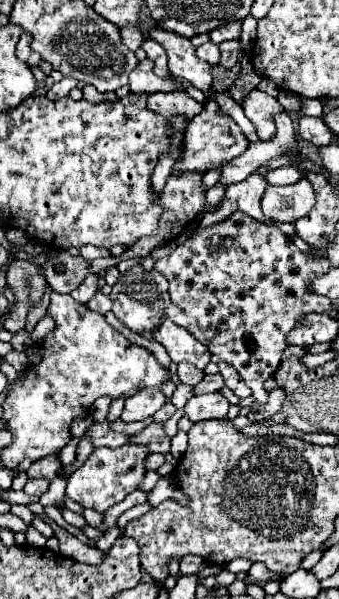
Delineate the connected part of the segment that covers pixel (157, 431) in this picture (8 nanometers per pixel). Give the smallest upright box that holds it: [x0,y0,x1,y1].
[130,421,170,453]

